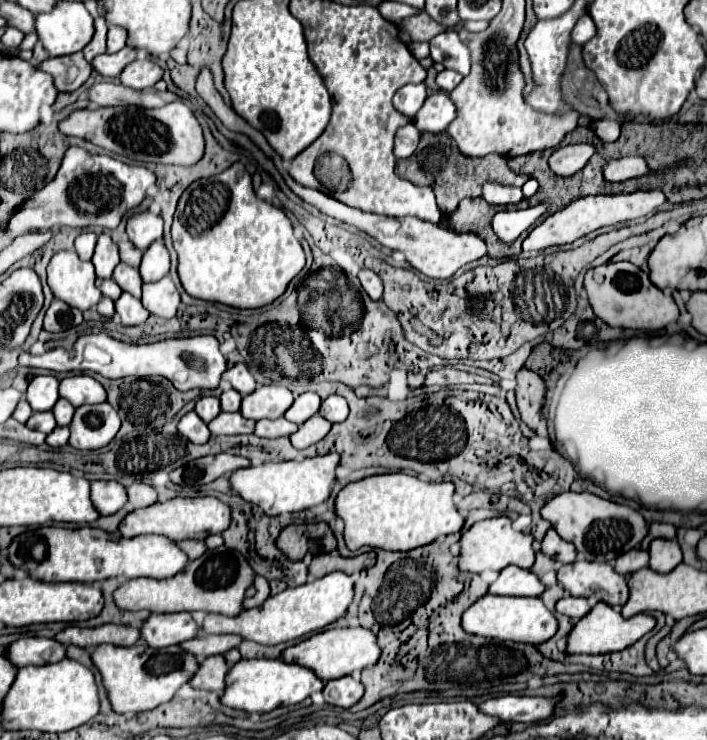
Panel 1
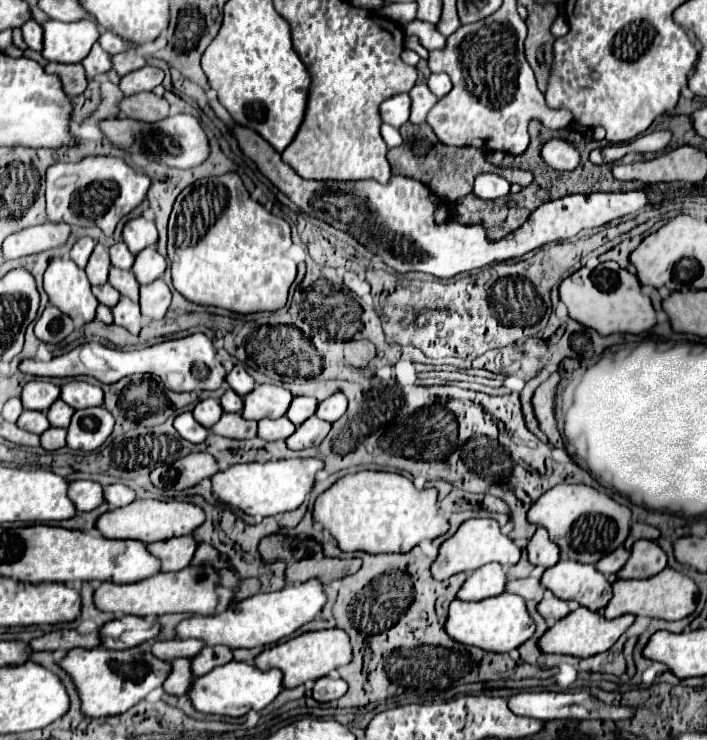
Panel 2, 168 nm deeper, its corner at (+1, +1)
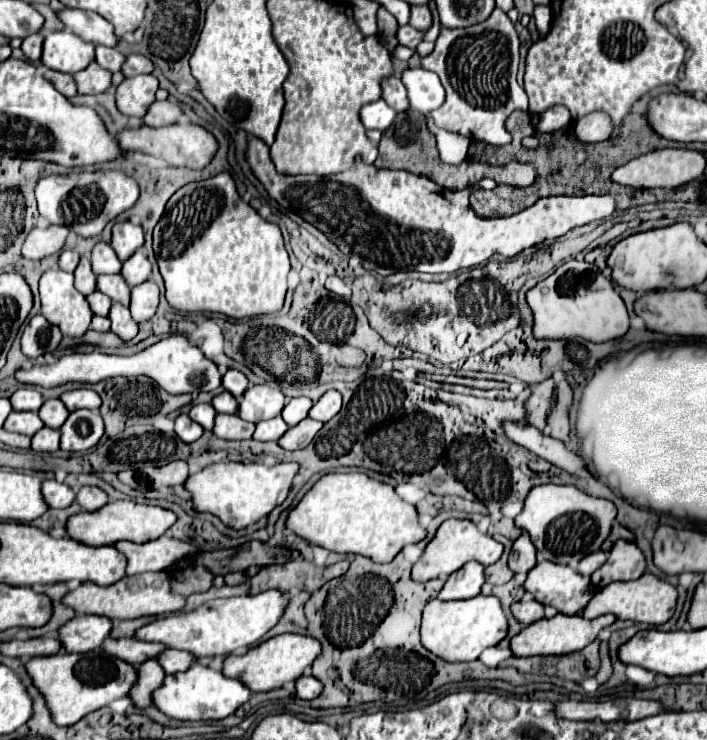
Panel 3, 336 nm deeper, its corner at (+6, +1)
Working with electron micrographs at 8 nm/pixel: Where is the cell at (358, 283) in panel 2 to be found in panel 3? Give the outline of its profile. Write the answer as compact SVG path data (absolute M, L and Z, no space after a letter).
M330 276L330 278L326 278L326 284L324 284L324 286L326 286L328 292L332 292L332 294L344 298L344 300L350 298L350 286L348 286L342 278L338 278L338 276Z

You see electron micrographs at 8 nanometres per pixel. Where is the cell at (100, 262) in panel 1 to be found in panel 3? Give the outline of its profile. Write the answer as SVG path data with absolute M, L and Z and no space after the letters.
M80 258L78 268L74 270L74 286L78 288L78 292L82 292L84 296L88 296L90 292L96 290L96 274L90 268L90 258Z

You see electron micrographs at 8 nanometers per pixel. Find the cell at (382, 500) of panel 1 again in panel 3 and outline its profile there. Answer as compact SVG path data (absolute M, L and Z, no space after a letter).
M324 474L288 512L286 528L308 544L332 552L348 552L370 558L376 564L390 562L406 544L426 538L420 528L416 508L396 496L390 484L368 478L366 474Z

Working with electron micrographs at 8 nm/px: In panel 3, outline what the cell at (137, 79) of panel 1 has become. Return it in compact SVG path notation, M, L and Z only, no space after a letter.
M140 74L134 78L126 78L116 88L116 108L124 116L142 118L148 106L156 100L154 94L158 90L158 80L152 74Z

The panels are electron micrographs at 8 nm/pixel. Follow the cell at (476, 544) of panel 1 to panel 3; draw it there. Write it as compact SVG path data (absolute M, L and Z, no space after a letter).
M450 518L440 524L440 528L436 530L436 536L428 542L422 558L412 566L412 580L426 582L426 580L438 578L438 576L450 576L452 572L456 572L470 560L490 566L502 556L502 552L504 552L504 546L500 542L496 542L492 536L478 532L478 528L470 520Z

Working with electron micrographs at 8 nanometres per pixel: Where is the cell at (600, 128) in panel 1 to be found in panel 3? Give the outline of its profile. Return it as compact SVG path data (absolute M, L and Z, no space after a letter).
M590 112L574 122L574 132L582 142L602 142L610 138L612 120L606 112Z

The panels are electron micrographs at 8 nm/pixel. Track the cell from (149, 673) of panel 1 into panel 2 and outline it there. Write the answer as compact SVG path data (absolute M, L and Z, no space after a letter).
M145 642L129 650L109 650L103 646L93 650L73 648L61 660L61 666L73 678L79 690L83 702L83 714L93 718L127 712L129 708L139 704L149 692L159 688L171 672L171 662L153 656L151 642Z

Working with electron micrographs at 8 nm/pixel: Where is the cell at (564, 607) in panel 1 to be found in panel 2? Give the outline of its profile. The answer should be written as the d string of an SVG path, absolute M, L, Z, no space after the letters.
M547 592L545 598L539 602L537 610L543 614L543 618L547 620L547 624L553 626L553 624L557 624L559 620L563 620L571 612L571 602L561 600L561 598L553 596L551 592Z

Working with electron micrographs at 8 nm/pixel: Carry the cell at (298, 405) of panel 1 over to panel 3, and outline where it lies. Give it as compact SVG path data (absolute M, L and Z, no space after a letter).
M292 398L284 410L282 410L282 418L288 422L288 426L296 426L300 420L304 420L308 416L308 410L312 408L312 400L310 398Z

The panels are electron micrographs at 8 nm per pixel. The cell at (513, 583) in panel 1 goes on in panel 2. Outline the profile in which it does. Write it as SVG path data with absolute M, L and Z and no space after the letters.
M487 564L475 570L459 590L459 600L483 600L503 594L507 588L507 572L501 564Z

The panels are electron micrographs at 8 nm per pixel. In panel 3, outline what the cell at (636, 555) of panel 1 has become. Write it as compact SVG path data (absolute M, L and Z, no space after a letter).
M592 552L590 556L586 556L586 558L582 558L582 560L578 562L578 572L580 572L582 576L590 576L590 574L596 572L604 562L606 562L606 554L604 554L604 552Z

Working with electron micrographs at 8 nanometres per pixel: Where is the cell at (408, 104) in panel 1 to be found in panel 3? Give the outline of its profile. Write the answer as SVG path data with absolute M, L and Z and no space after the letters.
M376 100L376 102L370 102L366 106L362 106L360 110L360 120L364 124L364 128L376 128L376 130L386 130L392 120L394 120L396 112L384 102L384 100Z

